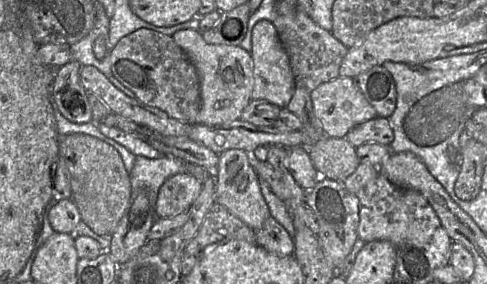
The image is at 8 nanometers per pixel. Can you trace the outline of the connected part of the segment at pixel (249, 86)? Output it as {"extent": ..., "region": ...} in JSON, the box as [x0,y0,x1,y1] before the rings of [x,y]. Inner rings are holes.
{"extent":[172,29,254,126],"region":[[[193,29],[179,30],[172,38],[187,54],[199,75],[201,106],[197,124],[216,126],[240,119],[252,100],[254,64],[251,54],[240,46],[208,44],[202,32]]]}

